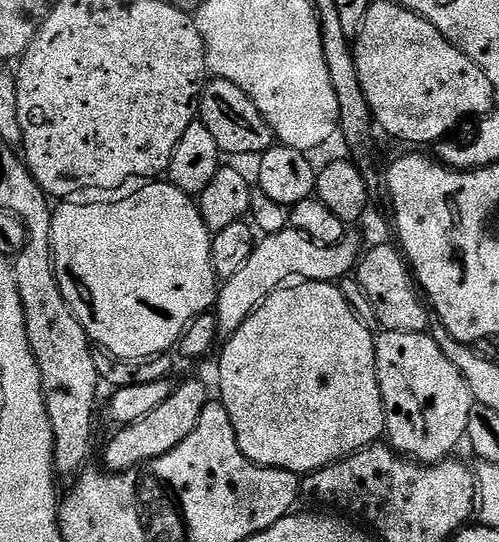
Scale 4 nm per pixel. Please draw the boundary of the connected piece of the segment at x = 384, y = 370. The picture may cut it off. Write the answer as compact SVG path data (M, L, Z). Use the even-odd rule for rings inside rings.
M383 330L381 334L374 348L389 446L420 463L451 458L458 442L465 440L468 413L475 404L464 377L429 333Z

